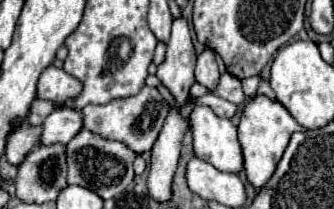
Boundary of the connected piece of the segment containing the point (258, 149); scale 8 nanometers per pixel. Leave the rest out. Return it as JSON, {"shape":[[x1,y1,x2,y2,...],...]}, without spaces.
{"shape":[[256,95,244,109,242,117,240,117,240,125,238,125,238,141,242,145,242,157,244,157,244,173,246,173,246,181,260,191,268,179,272,177,288,141,290,135,294,132,305,132,307,129,298,125,294,121,294,117,286,111,286,107,282,103,270,101,264,95]]}

